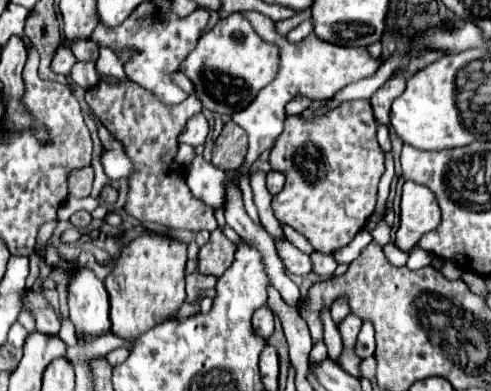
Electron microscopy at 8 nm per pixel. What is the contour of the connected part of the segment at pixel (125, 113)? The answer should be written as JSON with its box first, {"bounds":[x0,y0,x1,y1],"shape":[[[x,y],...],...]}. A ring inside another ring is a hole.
{"bounds":[86,81,216,231],"shape":[[[122,81],[120,85],[98,83],[86,91],[86,103],[98,115],[102,125],[110,135],[124,145],[124,153],[134,165],[132,175],[128,175],[128,195],[124,209],[128,215],[136,217],[140,223],[158,223],[170,229],[214,231],[216,219],[214,209],[194,199],[186,185],[186,167],[176,163],[178,135],[182,133],[186,121],[200,113],[202,103],[195,94],[188,96],[180,105],[166,107],[150,95],[150,91],[138,87],[132,81]]]}

